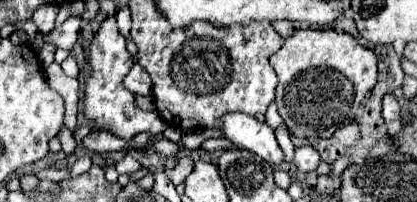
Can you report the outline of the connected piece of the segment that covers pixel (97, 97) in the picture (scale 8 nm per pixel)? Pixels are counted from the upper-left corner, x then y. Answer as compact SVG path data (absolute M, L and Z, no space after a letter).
M106 17L100 23L100 29L90 45L92 73L86 79L86 87L84 87L84 115L88 121L94 121L100 129L106 129L122 139L132 139L134 135L144 133L144 131L153 135L162 134L168 125L160 119L160 115L156 111L138 109L134 105L134 95L122 85L122 79L130 71L132 63L134 61L130 53L126 51L126 39L120 35L116 27L116 19Z

